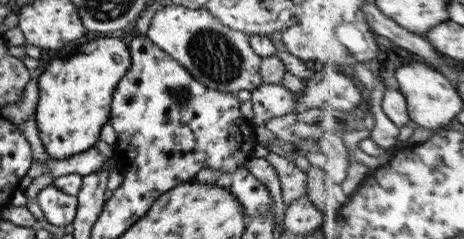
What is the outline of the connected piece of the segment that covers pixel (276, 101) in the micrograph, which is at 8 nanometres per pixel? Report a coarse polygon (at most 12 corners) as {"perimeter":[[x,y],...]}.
{"perimeter":[[284,85],[251,91],[252,123],[297,110],[296,94]]}

